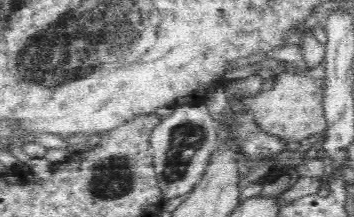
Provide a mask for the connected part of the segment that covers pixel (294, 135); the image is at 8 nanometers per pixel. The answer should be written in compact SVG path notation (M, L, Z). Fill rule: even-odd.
M323 61L298 75L286 73L276 76L277 81L272 90L260 91L252 97L244 96L242 100L235 100L237 95L228 95L227 99L228 102L241 101L262 132L277 136L282 142L303 142L312 134L320 134L327 129L323 109L324 70Z

